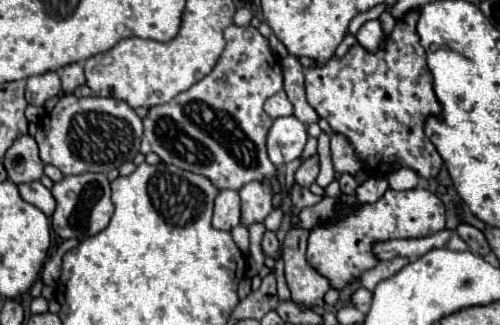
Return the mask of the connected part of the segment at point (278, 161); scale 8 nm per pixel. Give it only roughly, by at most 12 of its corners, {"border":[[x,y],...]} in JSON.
{"border":[[294,115],[274,119],[268,157],[276,167],[304,151],[306,125]]}

